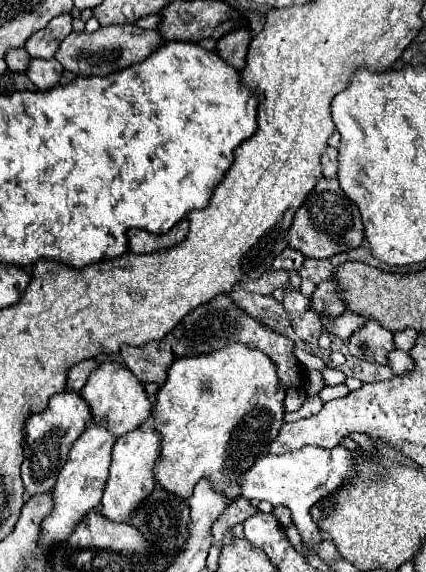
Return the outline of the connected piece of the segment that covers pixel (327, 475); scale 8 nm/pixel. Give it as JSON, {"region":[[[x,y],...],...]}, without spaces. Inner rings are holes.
{"region":[[[302,447],[300,451],[294,451],[294,453],[284,453],[284,455],[264,455],[260,459],[256,459],[256,463],[252,465],[250,471],[246,471],[246,475],[242,477],[242,497],[246,499],[258,499],[258,501],[268,501],[272,503],[274,507],[276,505],[286,505],[290,511],[292,511],[292,519],[294,519],[294,525],[298,529],[298,533],[302,535],[302,543],[306,545],[320,545],[324,543],[316,523],[312,521],[310,517],[310,507],[314,503],[318,503],[320,499],[332,495],[334,491],[338,491],[342,485],[346,483],[356,483],[356,481],[364,481],[364,483],[376,483],[376,481],[382,481],[384,479],[384,467],[378,465],[378,463],[372,463],[364,457],[356,457],[354,451],[348,451],[344,447],[332,447],[332,449],[322,449],[322,447]]]}

